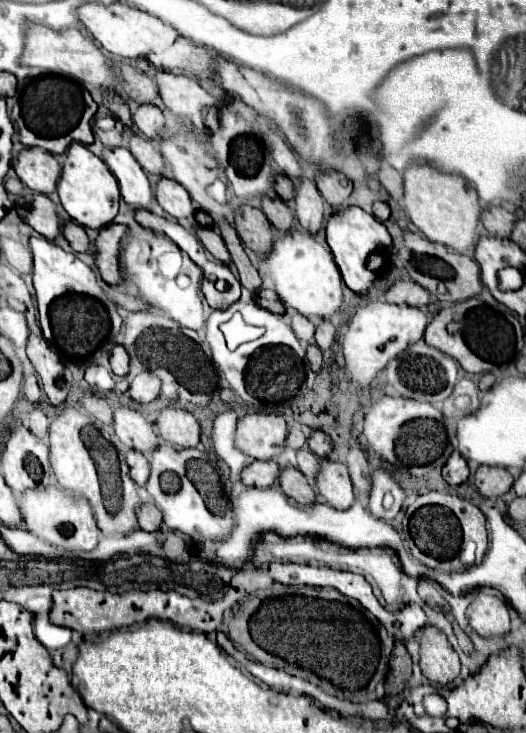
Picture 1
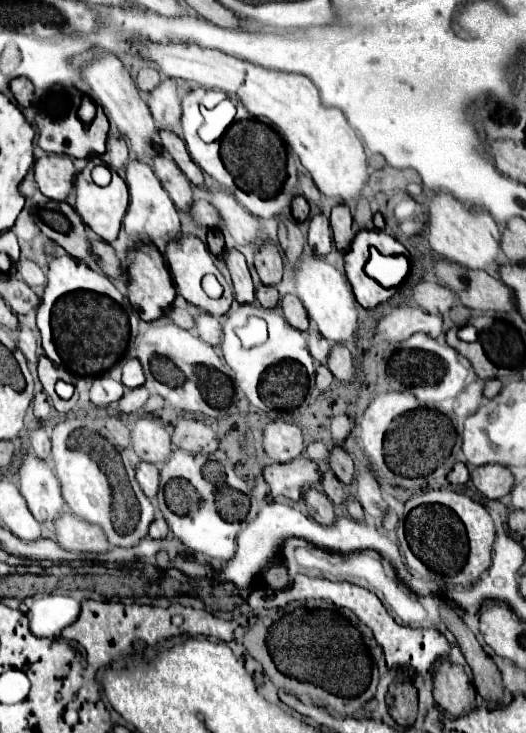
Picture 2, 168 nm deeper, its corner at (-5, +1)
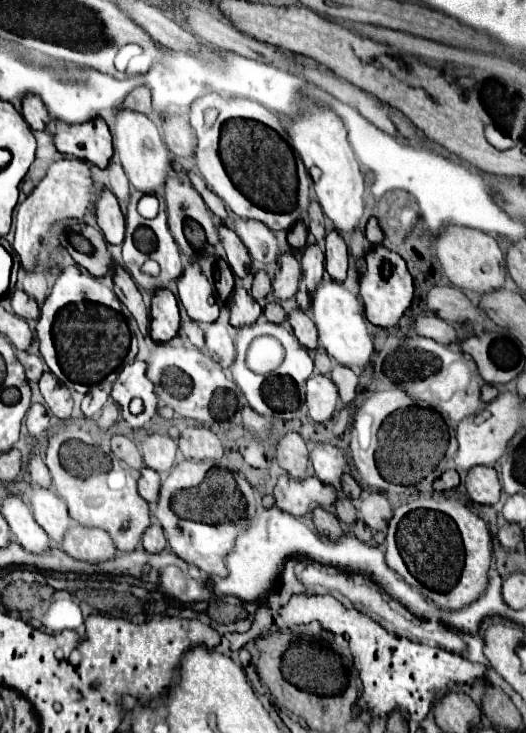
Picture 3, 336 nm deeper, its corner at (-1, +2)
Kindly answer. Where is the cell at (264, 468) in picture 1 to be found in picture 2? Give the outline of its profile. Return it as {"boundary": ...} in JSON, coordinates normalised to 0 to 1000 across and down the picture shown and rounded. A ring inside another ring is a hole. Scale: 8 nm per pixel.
{"boundary":[[[565,625],[546,633],[515,633],[500,644],[504,658],[515,663],[519,677],[542,677],[549,682],[572,682],[584,666],[603,663],[610,641],[603,630]]]}

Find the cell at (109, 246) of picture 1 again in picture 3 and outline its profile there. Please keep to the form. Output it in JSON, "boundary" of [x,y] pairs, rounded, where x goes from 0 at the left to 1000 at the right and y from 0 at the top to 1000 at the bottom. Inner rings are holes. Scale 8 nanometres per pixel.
{"boundary":[[[298,394],[287,402],[283,432],[283,457],[295,465],[321,465],[325,460],[333,460],[340,449],[340,419],[333,402],[321,394]]]}

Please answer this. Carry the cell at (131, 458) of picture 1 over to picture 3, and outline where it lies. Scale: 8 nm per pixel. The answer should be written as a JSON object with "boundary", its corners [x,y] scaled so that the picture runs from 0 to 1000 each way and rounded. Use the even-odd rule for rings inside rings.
{"boundary":[[[272,637],[264,643],[260,659],[264,659],[264,673],[276,678],[276,683],[295,686],[302,678],[302,648],[298,648],[298,643]]]}

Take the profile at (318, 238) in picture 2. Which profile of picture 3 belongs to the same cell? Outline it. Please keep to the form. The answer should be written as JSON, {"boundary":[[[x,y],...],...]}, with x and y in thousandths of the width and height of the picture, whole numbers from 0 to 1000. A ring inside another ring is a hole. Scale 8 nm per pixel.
{"boundary":[[[603,332],[584,334],[576,340],[572,362],[576,362],[576,381],[572,381],[572,392],[565,400],[565,416],[572,422],[580,422],[591,408],[591,402],[587,402],[591,394],[599,394],[599,389],[610,383],[614,370],[618,370],[618,348]]]}

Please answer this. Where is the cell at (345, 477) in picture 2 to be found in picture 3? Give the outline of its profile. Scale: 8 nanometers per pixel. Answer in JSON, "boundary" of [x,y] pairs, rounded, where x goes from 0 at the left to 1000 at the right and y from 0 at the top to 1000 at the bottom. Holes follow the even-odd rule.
{"boundary":[[[656,645],[652,651],[648,651],[648,662],[652,662],[652,673],[663,678],[663,681],[679,681],[683,675],[683,664],[679,664],[679,656],[663,648],[663,645]]]}

